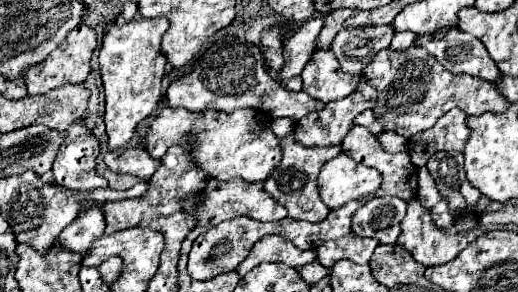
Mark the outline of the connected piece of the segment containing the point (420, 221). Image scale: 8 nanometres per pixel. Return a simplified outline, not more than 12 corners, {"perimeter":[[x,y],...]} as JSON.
{"perimeter":[[413,198],[401,222],[399,244],[425,266],[451,262],[479,238],[455,228],[437,230]]}

